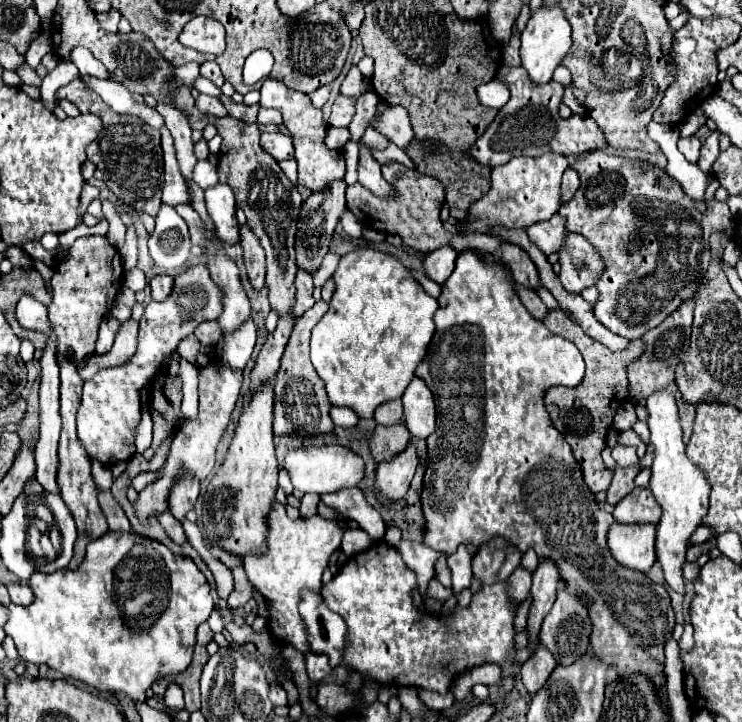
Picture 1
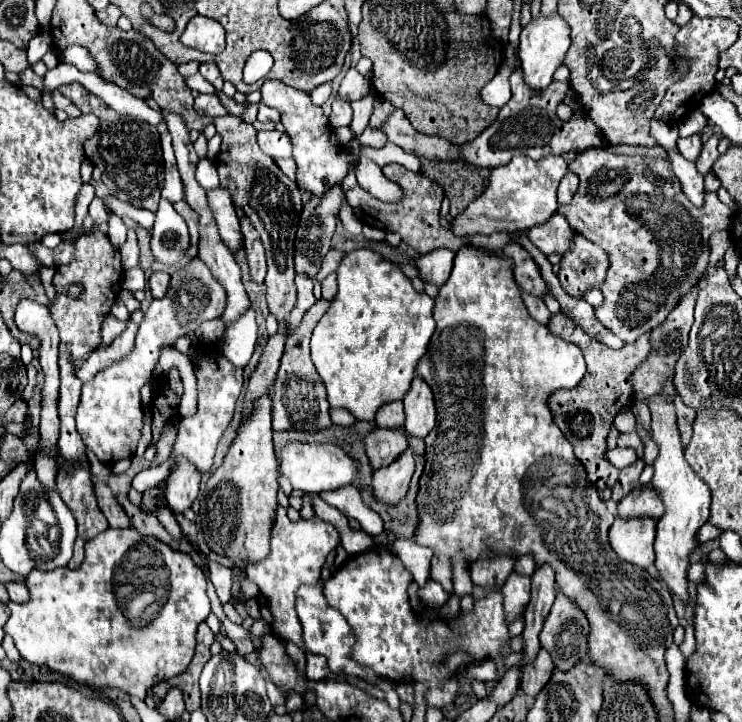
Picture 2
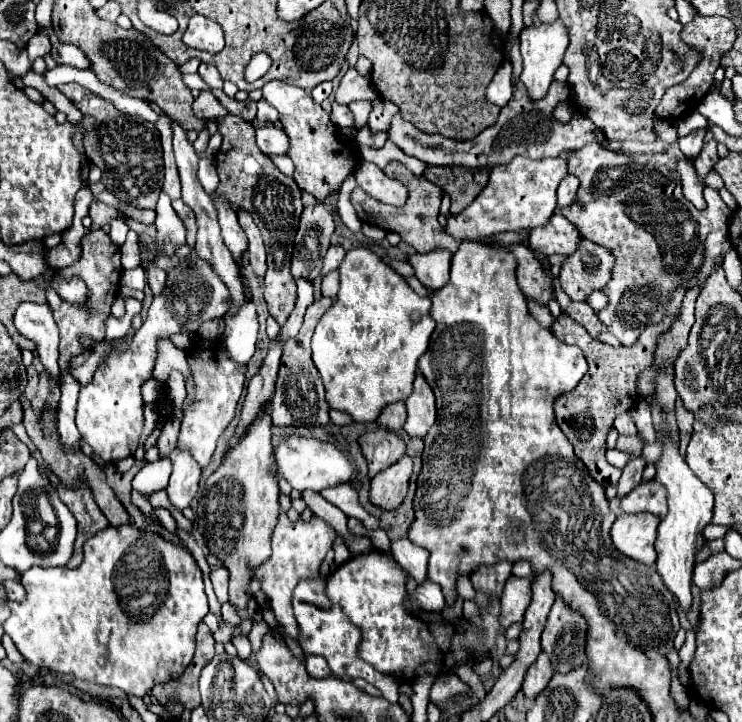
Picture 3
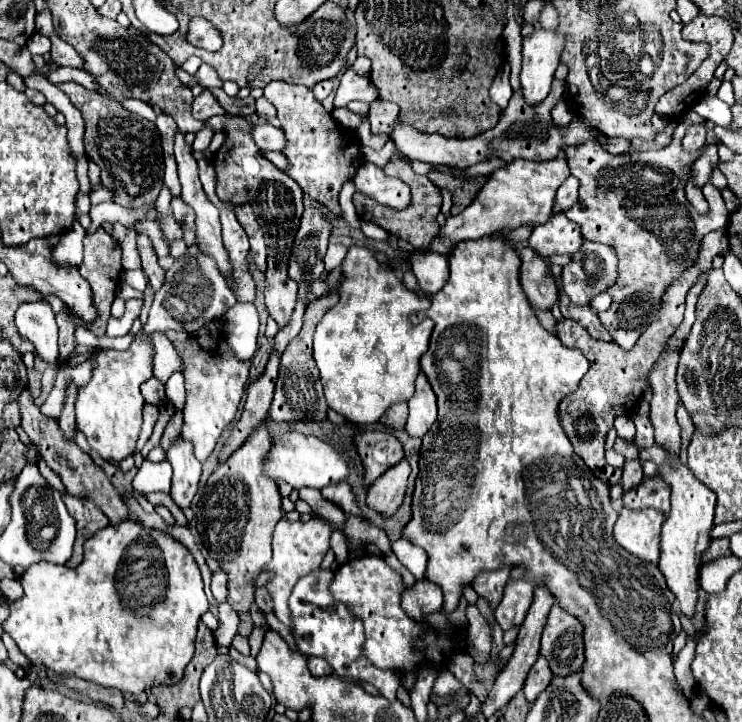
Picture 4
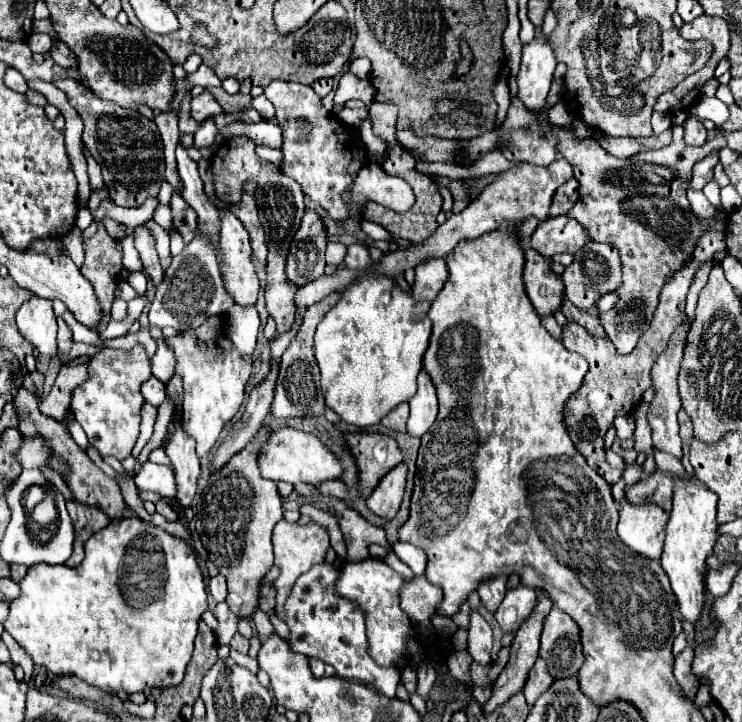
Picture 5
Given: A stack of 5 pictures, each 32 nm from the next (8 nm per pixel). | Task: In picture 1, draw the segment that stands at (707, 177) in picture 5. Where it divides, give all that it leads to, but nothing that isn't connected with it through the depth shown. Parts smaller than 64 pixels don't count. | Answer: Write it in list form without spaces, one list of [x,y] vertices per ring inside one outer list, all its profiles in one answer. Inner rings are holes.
[[[712,132],[712,134],[708,136],[708,140],[704,142],[702,150],[700,150],[698,168],[700,168],[702,172],[710,172],[712,164],[716,162],[716,158],[718,158],[718,154],[720,154],[720,150],[718,150],[718,138],[720,138],[720,134],[718,134],[718,132]]]

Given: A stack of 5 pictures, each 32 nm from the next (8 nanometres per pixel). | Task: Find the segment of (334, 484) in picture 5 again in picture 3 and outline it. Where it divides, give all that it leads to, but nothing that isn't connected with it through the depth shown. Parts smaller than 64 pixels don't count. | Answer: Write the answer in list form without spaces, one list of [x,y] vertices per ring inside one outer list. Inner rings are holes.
[[[338,484],[332,488],[326,488],[320,492],[328,502],[332,502],[334,506],[338,506],[346,516],[354,516],[360,522],[364,522],[366,528],[378,528],[378,520],[374,516],[370,516],[358,502],[358,494],[350,484]]]

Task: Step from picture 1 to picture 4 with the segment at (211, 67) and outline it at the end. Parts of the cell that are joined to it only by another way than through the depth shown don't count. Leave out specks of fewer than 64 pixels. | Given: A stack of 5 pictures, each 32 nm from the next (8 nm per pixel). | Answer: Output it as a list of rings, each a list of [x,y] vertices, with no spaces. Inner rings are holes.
[[[202,64],[202,66],[198,68],[198,72],[194,74],[194,78],[196,78],[196,82],[198,82],[200,86],[204,86],[204,88],[212,88],[212,86],[220,88],[220,86],[222,86],[222,80],[216,76],[216,70],[210,68],[208,64]]]

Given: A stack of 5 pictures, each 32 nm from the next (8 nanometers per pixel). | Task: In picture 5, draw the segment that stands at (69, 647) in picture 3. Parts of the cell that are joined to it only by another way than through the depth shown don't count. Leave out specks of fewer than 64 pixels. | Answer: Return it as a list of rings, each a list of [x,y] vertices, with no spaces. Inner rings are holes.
[[[136,514],[112,520],[104,530],[92,534],[86,542],[86,558],[76,568],[70,568],[66,564],[62,564],[62,566],[48,566],[48,564],[30,566],[28,574],[20,582],[20,590],[22,590],[22,594],[16,600],[12,600],[12,604],[10,604],[10,614],[4,622],[4,628],[14,636],[16,642],[20,642],[20,646],[32,656],[32,660],[38,666],[44,666],[48,672],[52,672],[56,676],[62,676],[62,674],[78,676],[80,680],[84,680],[84,682],[88,682],[88,684],[92,684],[92,686],[96,686],[104,692],[132,694],[132,692],[144,692],[146,688],[178,686],[184,678],[186,666],[188,666],[192,650],[194,650],[198,620],[200,620],[202,612],[208,608],[206,590],[204,590],[204,576],[198,568],[198,562],[196,562],[196,556],[194,556],[192,548],[184,540],[168,534],[166,530],[162,530],[158,526],[152,526],[152,524],[144,522]]]

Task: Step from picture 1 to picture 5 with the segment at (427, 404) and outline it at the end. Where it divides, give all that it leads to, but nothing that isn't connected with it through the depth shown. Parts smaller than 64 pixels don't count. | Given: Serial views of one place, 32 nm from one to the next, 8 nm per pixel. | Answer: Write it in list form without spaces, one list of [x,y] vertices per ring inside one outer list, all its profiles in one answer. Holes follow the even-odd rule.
[[[426,370],[418,376],[418,392],[412,396],[410,404],[410,418],[408,418],[408,434],[410,436],[422,436],[430,430],[430,426],[436,420],[438,414],[438,398],[432,378]]]

